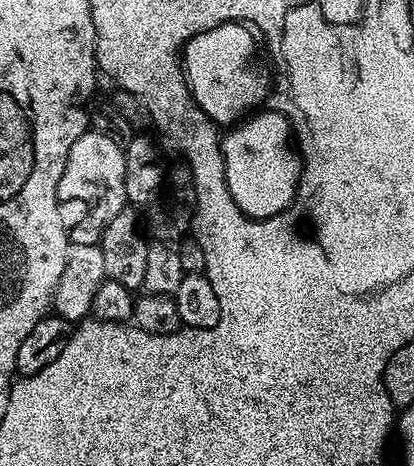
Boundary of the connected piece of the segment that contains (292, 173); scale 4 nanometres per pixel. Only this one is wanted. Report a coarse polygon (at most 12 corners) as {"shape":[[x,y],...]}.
{"shape":[[277,109],[220,140],[243,213],[269,218],[295,200],[303,161]]}

